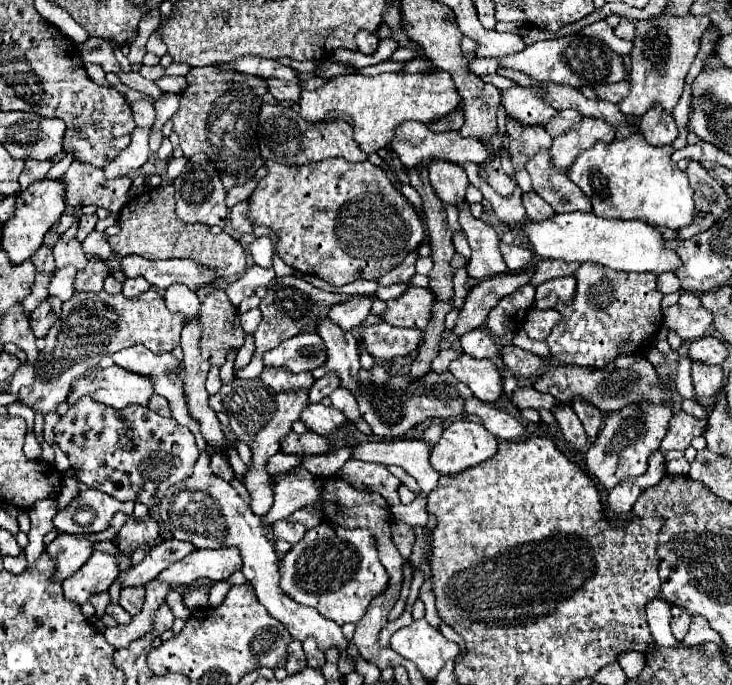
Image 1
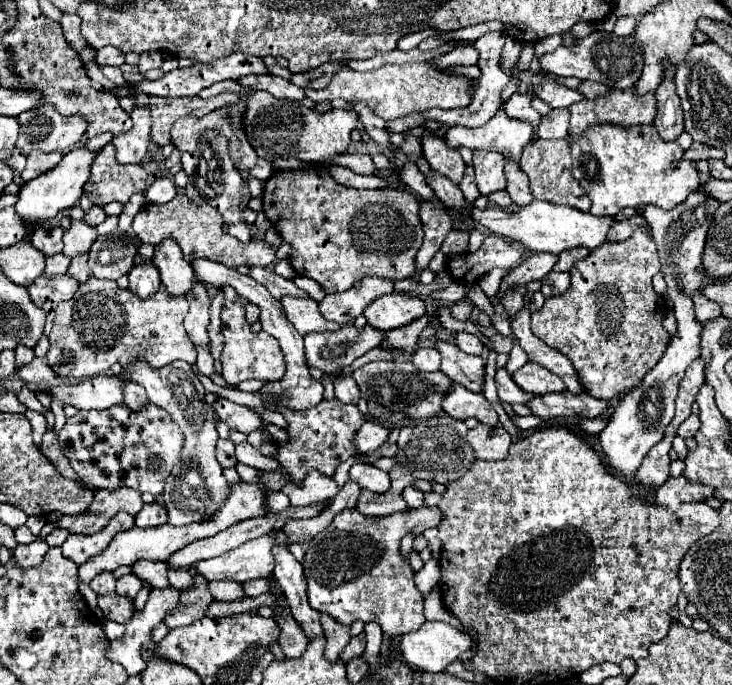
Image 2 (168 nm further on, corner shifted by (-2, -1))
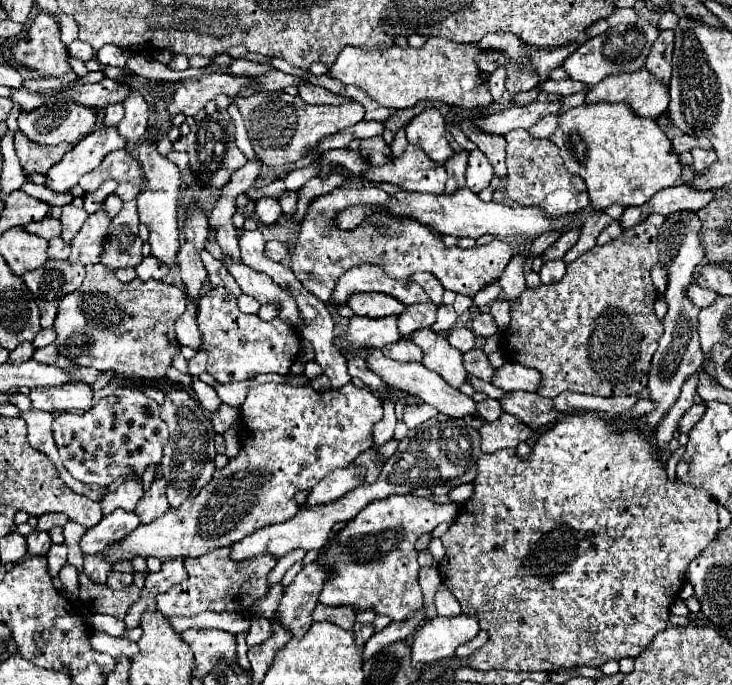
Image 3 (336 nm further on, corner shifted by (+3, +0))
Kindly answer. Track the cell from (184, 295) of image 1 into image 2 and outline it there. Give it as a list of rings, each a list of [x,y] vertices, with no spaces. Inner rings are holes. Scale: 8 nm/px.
[[[173,240],[161,242],[153,252],[153,264],[161,272],[161,282],[165,290],[173,296],[187,294],[195,282],[195,274],[189,262],[185,262],[181,248]]]

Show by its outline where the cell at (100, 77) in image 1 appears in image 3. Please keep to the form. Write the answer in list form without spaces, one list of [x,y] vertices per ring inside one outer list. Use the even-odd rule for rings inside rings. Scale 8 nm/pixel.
[[[104,45],[98,53],[96,53],[98,61],[102,65],[116,65],[116,67],[124,67],[126,65],[126,59],[128,59],[128,53],[124,53],[120,47],[114,47],[114,45]]]

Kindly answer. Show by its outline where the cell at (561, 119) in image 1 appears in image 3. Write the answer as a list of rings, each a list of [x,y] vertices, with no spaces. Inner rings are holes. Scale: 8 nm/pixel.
[[[548,115],[544,119],[540,119],[532,129],[528,129],[528,133],[536,139],[550,139],[550,135],[558,129],[558,115]]]

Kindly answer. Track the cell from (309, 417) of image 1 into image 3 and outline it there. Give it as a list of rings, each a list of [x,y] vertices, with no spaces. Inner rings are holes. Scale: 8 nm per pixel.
[[[264,383],[248,391],[246,401],[242,403],[242,417],[248,417],[248,433],[242,437],[238,457],[222,471],[218,469],[212,481],[194,499],[184,501],[178,509],[170,509],[154,523],[140,525],[130,535],[104,549],[102,555],[110,565],[118,561],[132,561],[134,557],[156,557],[160,561],[198,557],[216,547],[228,547],[232,541],[240,541],[240,537],[246,537],[264,525],[288,521],[298,513],[298,503],[292,499],[296,491],[312,489],[328,473],[342,469],[358,453],[374,445],[372,425],[382,419],[382,403],[372,391],[356,389],[352,383],[344,385],[344,389],[330,389],[324,393],[316,393],[310,385],[292,387],[284,383]]]

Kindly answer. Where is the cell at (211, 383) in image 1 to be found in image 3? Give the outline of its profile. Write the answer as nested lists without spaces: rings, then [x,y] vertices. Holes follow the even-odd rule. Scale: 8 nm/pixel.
[[[188,305],[184,315],[176,321],[176,335],[178,335],[178,343],[192,347],[196,351],[200,351],[200,343],[202,343],[202,333],[196,325],[196,311]]]

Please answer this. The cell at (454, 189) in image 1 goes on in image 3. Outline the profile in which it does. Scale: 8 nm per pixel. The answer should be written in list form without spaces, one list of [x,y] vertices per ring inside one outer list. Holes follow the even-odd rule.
[[[426,109],[422,115],[414,117],[406,125],[406,137],[410,145],[422,149],[438,165],[446,165],[446,161],[454,155],[446,139],[444,117],[436,109]]]

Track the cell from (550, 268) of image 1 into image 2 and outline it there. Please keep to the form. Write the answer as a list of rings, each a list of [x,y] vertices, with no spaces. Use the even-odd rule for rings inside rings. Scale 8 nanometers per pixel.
[[[581,246],[581,248],[577,248],[577,250],[567,250],[567,252],[561,252],[561,254],[559,254],[559,262],[553,266],[553,270],[563,270],[563,272],[569,272],[569,270],[571,270],[571,266],[573,266],[577,260],[585,258],[587,254],[589,254],[589,250],[585,250],[583,246]]]

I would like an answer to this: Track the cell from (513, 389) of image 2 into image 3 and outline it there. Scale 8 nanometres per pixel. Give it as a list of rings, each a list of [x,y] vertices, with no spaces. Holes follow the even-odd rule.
[[[472,349],[472,351],[464,353],[464,365],[466,365],[470,375],[474,375],[474,377],[478,377],[482,381],[490,383],[492,377],[494,377],[494,369],[490,367],[488,357],[482,355],[482,351],[478,351],[478,349]]]

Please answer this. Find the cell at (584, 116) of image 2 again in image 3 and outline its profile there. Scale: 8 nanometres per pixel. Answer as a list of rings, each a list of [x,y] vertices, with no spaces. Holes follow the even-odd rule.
[[[638,69],[636,73],[622,73],[602,79],[588,89],[584,105],[594,103],[626,103],[638,117],[656,119],[670,103],[668,87],[660,85],[652,73]]]

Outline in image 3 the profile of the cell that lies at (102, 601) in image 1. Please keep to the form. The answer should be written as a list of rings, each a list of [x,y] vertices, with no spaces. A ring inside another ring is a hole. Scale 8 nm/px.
[[[98,553],[92,555],[92,557],[84,557],[84,573],[86,573],[94,583],[104,585],[110,571],[112,571],[112,567],[110,567],[110,565],[104,561],[104,557],[100,557]]]

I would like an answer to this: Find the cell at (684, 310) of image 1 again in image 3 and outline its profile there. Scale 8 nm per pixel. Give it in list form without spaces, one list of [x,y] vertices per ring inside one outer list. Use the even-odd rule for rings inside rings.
[[[692,283],[692,285],[688,285],[688,297],[690,297],[700,309],[704,309],[704,307],[708,307],[708,305],[714,303],[716,293],[712,293],[710,289],[700,289],[696,283]]]

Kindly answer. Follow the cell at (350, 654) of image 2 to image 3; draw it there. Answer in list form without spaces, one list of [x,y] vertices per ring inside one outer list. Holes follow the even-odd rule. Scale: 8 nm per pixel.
[[[356,623],[352,631],[356,635],[356,645],[364,645],[364,641],[368,641],[368,637],[372,637],[374,627],[372,625],[360,625],[360,623]]]

